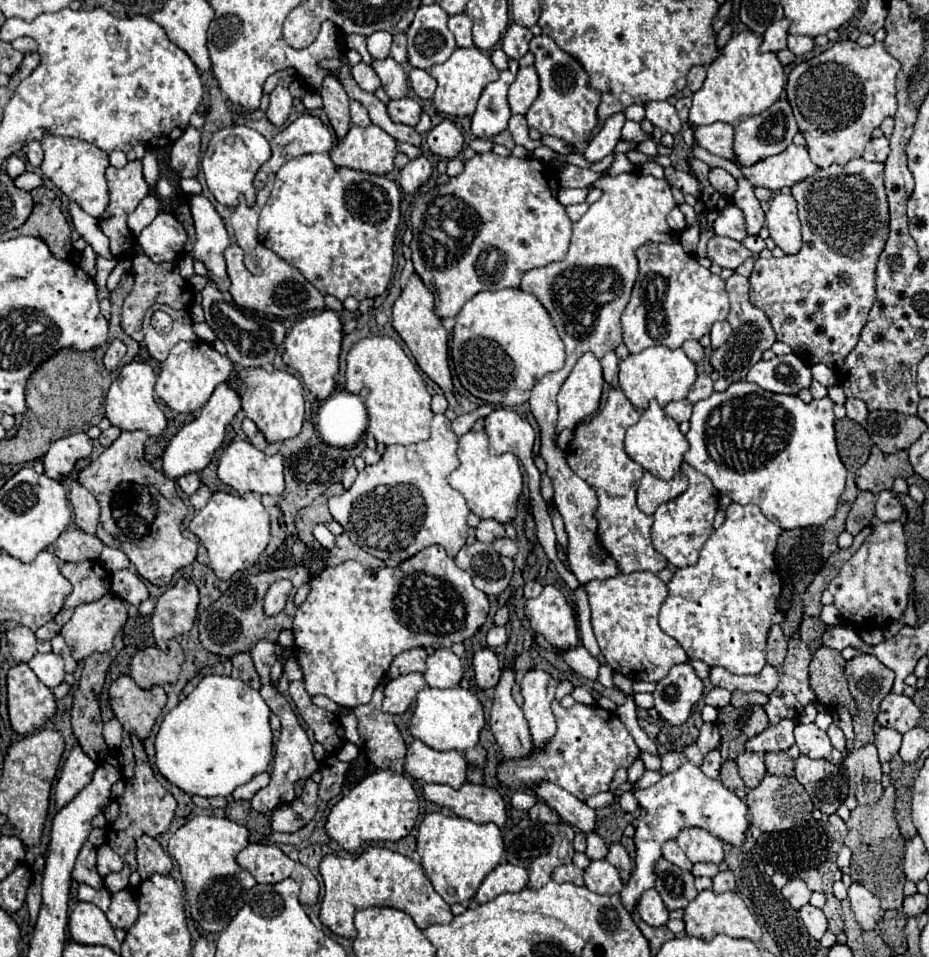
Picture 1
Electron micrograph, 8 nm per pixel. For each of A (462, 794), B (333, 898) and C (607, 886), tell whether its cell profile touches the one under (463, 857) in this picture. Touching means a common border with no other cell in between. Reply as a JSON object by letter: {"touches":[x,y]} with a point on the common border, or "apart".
{"A":{"touches":[477,822]},"B":{"touches":[432,883]},"C":"apart"}

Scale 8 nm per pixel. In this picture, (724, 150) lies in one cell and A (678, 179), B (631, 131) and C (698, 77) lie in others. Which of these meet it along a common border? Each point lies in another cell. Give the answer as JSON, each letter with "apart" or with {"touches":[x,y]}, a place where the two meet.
{"A":"apart","B":"apart","C":"apart"}

